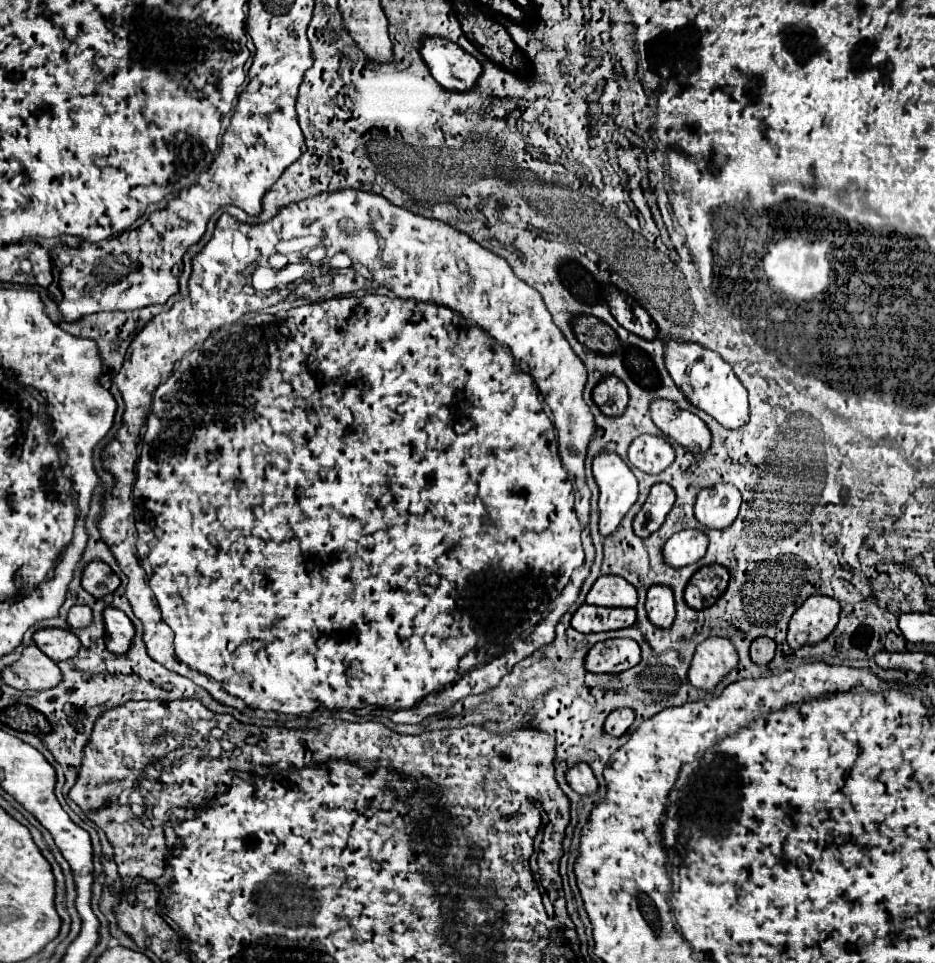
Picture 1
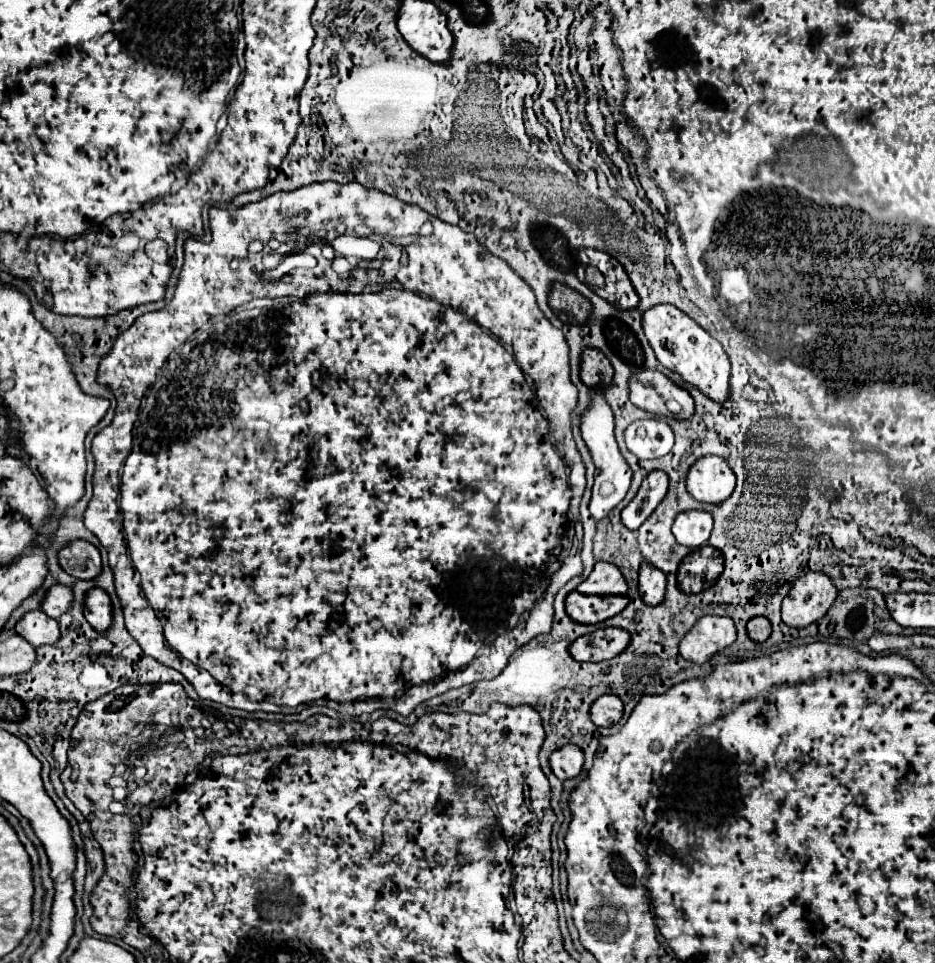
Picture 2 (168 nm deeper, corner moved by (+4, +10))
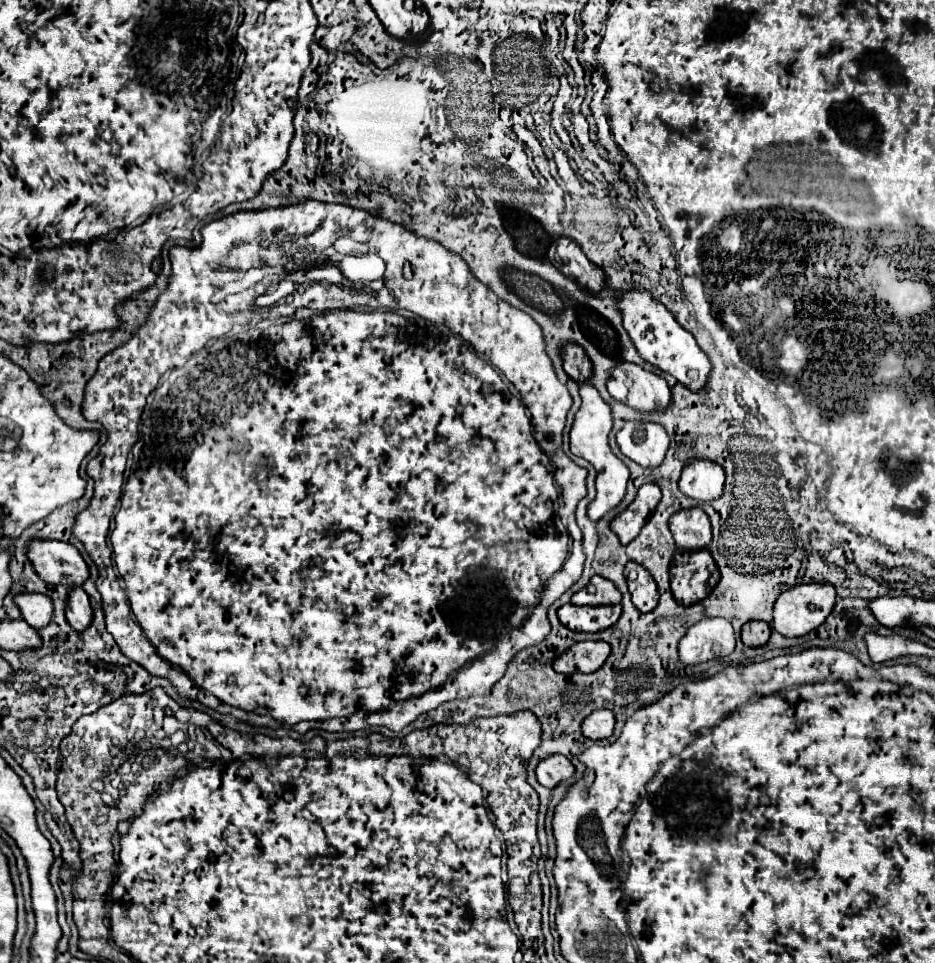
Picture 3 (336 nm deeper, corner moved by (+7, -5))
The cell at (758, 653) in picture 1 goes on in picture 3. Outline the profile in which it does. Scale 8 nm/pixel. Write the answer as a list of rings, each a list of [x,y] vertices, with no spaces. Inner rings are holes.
[[[756,620],[746,622],[742,626],[742,642],[746,646],[752,646],[752,648],[764,646],[768,642],[768,638],[770,638],[770,632],[772,630],[770,630],[768,622],[756,622]]]

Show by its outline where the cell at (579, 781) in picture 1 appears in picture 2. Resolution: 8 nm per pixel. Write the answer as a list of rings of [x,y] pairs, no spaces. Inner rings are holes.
[[[565,745],[549,757],[549,765],[551,765],[553,773],[557,775],[557,779],[561,779],[561,781],[573,779],[583,769],[583,753],[581,753],[581,749],[577,749],[577,745]]]

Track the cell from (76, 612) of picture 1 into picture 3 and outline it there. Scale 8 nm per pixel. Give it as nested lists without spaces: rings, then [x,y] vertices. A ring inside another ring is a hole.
[[[22,592],[14,596],[14,604],[20,608],[22,618],[32,626],[32,628],[42,628],[50,622],[50,616],[54,612],[52,600],[44,594],[36,592]]]

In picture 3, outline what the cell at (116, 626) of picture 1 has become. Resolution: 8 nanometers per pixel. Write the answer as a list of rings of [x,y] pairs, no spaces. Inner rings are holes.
[[[72,588],[68,592],[68,604],[66,604],[66,620],[72,628],[82,632],[92,622],[92,608],[88,594],[82,588]]]

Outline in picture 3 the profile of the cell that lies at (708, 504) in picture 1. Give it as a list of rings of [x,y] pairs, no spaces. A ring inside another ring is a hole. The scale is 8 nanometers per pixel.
[[[690,460],[680,476],[680,490],[694,500],[714,500],[722,496],[724,468],[712,460]]]

